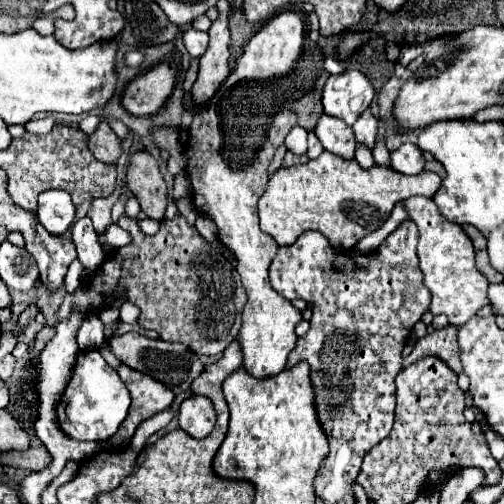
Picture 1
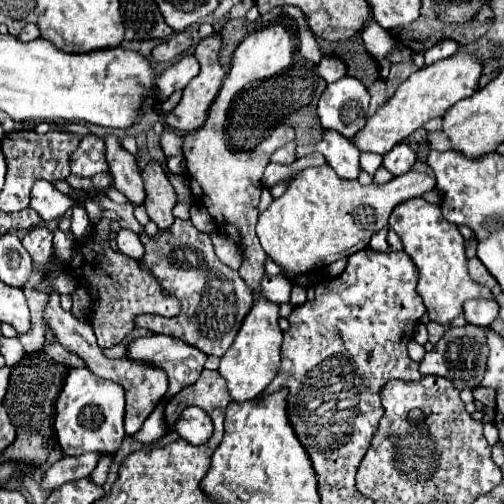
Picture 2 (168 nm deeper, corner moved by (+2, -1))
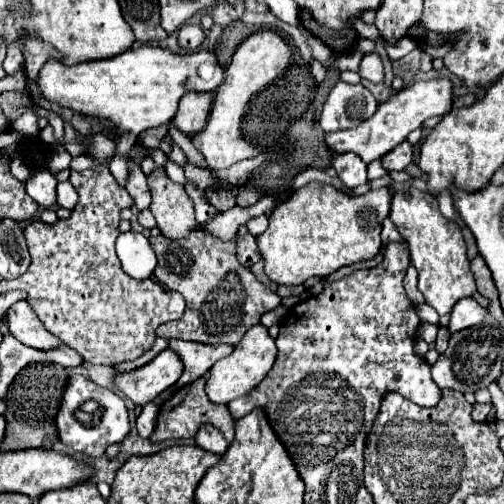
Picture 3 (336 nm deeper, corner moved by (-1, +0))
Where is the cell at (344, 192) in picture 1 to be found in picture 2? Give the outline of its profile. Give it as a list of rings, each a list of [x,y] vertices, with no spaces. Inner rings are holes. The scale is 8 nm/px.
[[[310,167],[292,179],[278,199],[258,217],[256,235],[266,255],[278,263],[288,277],[304,275],[326,267],[342,257],[368,247],[374,233],[388,225],[392,209],[412,197],[422,197],[436,187],[436,179],[426,173],[408,171],[384,185],[360,185],[340,179],[332,167]]]

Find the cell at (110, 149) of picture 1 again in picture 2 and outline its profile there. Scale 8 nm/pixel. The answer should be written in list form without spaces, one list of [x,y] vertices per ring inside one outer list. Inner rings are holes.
[[[114,135],[104,137],[104,141],[106,141],[106,161],[110,165],[112,185],[120,193],[124,193],[132,205],[142,205],[146,193],[136,159],[120,145],[120,141]]]

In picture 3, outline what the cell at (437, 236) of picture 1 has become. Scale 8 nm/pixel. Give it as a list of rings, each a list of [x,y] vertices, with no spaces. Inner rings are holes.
[[[397,190],[393,194],[393,200],[391,200],[391,220],[397,226],[397,230],[401,232],[401,236],[409,242],[411,260],[413,260],[413,266],[417,268],[417,272],[419,272],[419,290],[425,296],[425,302],[429,306],[433,306],[439,312],[439,316],[451,314],[453,306],[461,298],[475,294],[477,288],[475,288],[473,274],[469,270],[469,260],[467,260],[467,254],[465,254],[465,240],[461,236],[461,226],[457,222],[447,220],[439,212],[439,204],[437,204],[437,198],[433,194],[419,192],[419,190]]]

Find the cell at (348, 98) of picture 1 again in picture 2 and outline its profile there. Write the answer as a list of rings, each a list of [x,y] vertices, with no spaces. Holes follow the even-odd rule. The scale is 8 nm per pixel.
[[[342,77],[330,83],[320,97],[318,117],[322,129],[334,129],[352,139],[368,119],[368,89],[354,77]]]

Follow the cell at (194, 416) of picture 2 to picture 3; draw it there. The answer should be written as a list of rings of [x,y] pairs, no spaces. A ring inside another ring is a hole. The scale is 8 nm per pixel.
[[[201,424],[197,434],[195,434],[195,444],[207,452],[213,454],[223,454],[227,450],[227,442],[221,434],[221,430],[217,430],[211,424]]]

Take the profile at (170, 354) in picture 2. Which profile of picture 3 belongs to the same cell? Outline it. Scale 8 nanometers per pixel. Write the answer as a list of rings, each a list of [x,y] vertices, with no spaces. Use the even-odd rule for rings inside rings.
[[[169,340],[169,348],[183,362],[183,374],[175,384],[177,388],[205,376],[217,360],[225,358],[233,350],[233,346],[209,346],[209,344],[185,342],[185,340]]]

